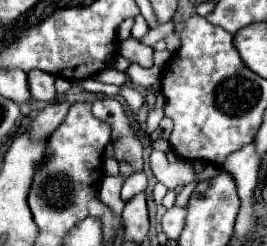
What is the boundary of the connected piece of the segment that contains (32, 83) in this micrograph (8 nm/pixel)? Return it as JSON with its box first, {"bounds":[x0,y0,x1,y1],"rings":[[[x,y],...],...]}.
{"bounds":[27,69,55,103],"rings":[[[33,69],[27,73],[27,81],[29,81],[29,93],[33,99],[47,101],[47,103],[55,99],[55,87],[53,87],[55,75],[45,73],[41,69]]]}

